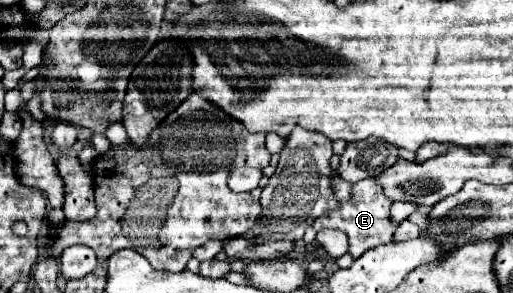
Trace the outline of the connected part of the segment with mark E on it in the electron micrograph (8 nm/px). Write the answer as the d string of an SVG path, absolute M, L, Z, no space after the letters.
M335 178L335 196L337 200L341 202L341 208L335 210L335 212L325 212L321 218L315 220L313 228L315 230L321 230L321 228L335 228L335 230L341 230L347 234L349 238L349 254L353 258L359 258L363 252L379 246L379 244L385 244L385 242L391 242L393 240L393 234L397 230L397 226L391 222L391 214L389 214L389 208L393 204L393 200L389 200L385 194L383 194L383 188L377 184L375 178L365 178L365 180L359 180L359 182L345 182L343 178Z

